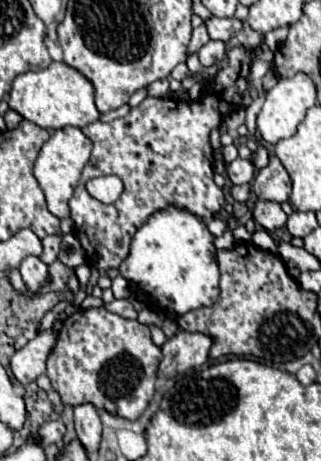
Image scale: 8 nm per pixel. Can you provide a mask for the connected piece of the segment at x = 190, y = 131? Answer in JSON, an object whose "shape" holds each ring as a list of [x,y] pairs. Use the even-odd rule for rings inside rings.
{"shape":[[[146,97],[126,117],[110,123],[94,121],[82,129],[94,143],[94,149],[70,199],[70,217],[90,267],[98,271],[116,269],[128,255],[130,239],[136,229],[154,211],[170,203],[194,215],[204,215],[204,219],[224,207],[224,193],[214,183],[214,155],[210,145],[210,131],[218,129],[220,123],[222,113],[218,109],[218,97],[204,97],[204,101],[192,103],[168,97]],[[100,175],[118,175],[124,183],[122,195],[112,205],[100,203],[86,191],[86,181]]]}

